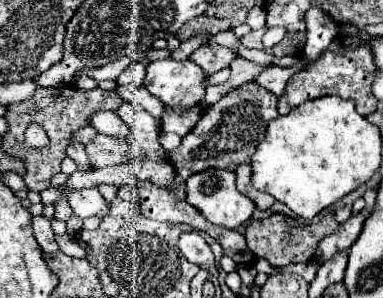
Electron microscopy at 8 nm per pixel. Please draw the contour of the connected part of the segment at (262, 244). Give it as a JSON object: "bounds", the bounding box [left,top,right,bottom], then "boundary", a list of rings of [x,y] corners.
{"bounds":[246,212,338,266],"boundary":[[[328,212],[326,218],[318,218],[318,220],[304,220],[304,218],[286,216],[286,214],[270,214],[268,218],[262,218],[262,220],[252,218],[246,228],[248,248],[252,250],[254,256],[266,258],[272,266],[288,266],[294,262],[312,262],[320,238],[326,236],[326,230],[324,230],[326,224],[328,224],[328,234],[336,232],[338,224],[336,224],[332,212]]]}

